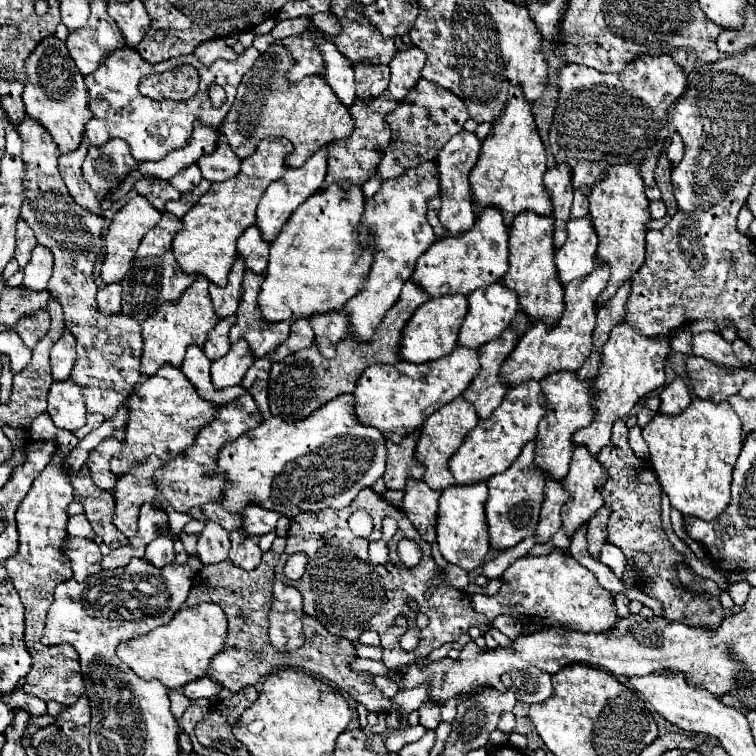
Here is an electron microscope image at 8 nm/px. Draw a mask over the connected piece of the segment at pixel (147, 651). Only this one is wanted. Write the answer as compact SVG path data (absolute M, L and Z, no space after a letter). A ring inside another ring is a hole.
M199 603L191 609L179 609L169 623L153 629L151 633L123 641L117 647L117 657L141 679L157 679L169 689L181 689L185 683L205 677L209 661L223 649L225 635L227 619L223 609L219 609L215 603Z

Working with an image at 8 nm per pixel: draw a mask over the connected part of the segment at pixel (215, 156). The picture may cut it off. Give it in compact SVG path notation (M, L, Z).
M219 133L219 143L217 149L211 155L205 155L197 161L197 167L201 169L203 179L217 183L217 181L227 181L239 173L239 157L231 151L227 139L223 133Z

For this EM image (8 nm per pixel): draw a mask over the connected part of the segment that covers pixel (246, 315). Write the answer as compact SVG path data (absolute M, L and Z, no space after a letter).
M245 271L243 283L241 283L243 295L241 295L239 309L235 313L237 325L231 327L231 337L229 337L231 343L245 339L255 359L271 355L271 351L275 351L275 347L279 347L279 343L287 339L289 325L293 323L293 321L287 321L287 323L263 323L261 321L261 311L257 307L257 293L259 293L263 279L265 279L263 275L253 275L251 271Z

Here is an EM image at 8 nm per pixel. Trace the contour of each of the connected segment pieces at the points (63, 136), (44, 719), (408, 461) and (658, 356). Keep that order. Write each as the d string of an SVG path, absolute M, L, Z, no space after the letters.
M45 37L29 55L23 103L27 117L35 119L51 133L61 155L65 155L67 151L75 151L75 147L79 147L85 133L85 123L91 119L89 95L83 75L79 75L65 43L57 37Z
M31 715L29 723L27 723L27 731L23 733L23 747L25 747L25 749L29 747L31 735L33 735L37 729L41 729L41 727L45 727L45 725L53 723L53 721L55 721L55 719L53 719L51 715Z
M419 431L407 435L403 443L387 443L387 469L383 473L383 481L387 489L405 489L407 479L421 479L423 467L415 459L415 445L419 439Z
M623 321L611 331L609 341L603 347L603 363L599 367L599 375L593 381L593 395L595 395L595 419L589 427L583 427L573 433L573 443L575 445L585 445L593 455L597 455L603 445L609 443L611 439L611 427L617 419L625 417L631 413L631 409L637 405L637 401L663 387L665 383L665 357L669 355L669 339L667 337L643 337L635 333L627 323Z

